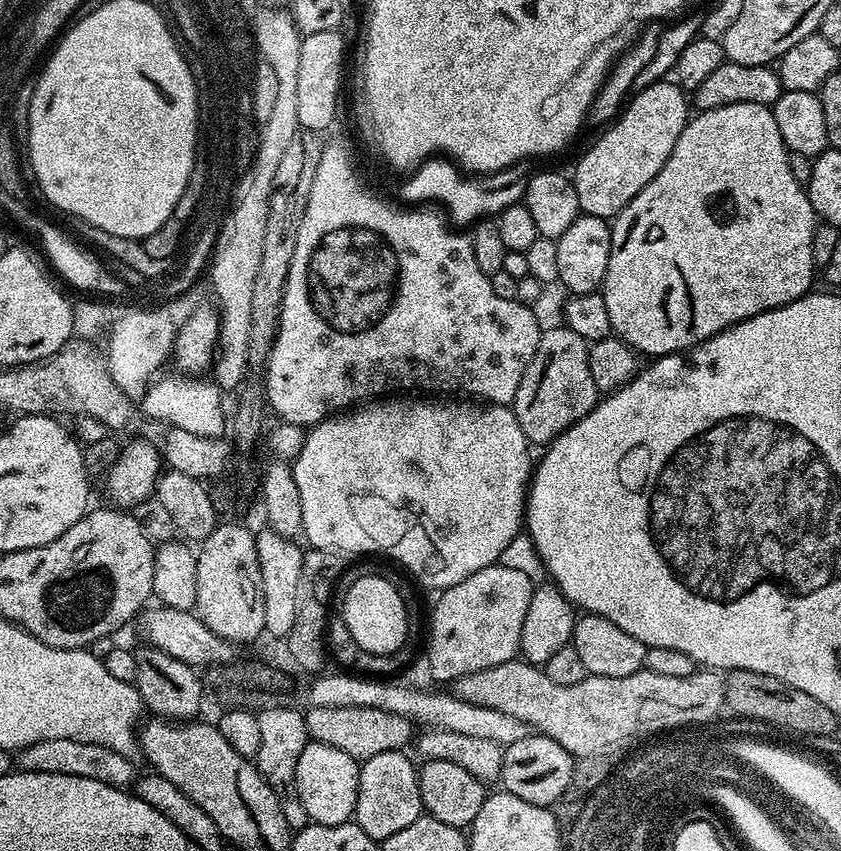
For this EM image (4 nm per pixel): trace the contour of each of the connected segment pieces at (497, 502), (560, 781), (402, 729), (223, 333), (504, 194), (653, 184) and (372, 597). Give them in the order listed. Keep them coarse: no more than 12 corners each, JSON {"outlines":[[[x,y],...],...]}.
{"outlines":[[[376,398],[307,429],[303,539],[458,586],[521,535],[511,407]],[[529,734],[504,748],[503,791],[547,808],[570,786],[572,755]],[[311,706],[309,741],[358,762],[407,749],[411,720],[370,706]],[[254,166],[212,249],[220,342],[210,369],[235,393],[274,187]],[[447,158],[405,176],[405,205],[439,206],[456,226],[495,217],[525,181],[483,188]],[[769,105],[697,111],[610,224],[613,333],[684,352],[808,295]],[[360,576],[338,610],[354,642],[390,654],[408,640],[404,596]]]}

